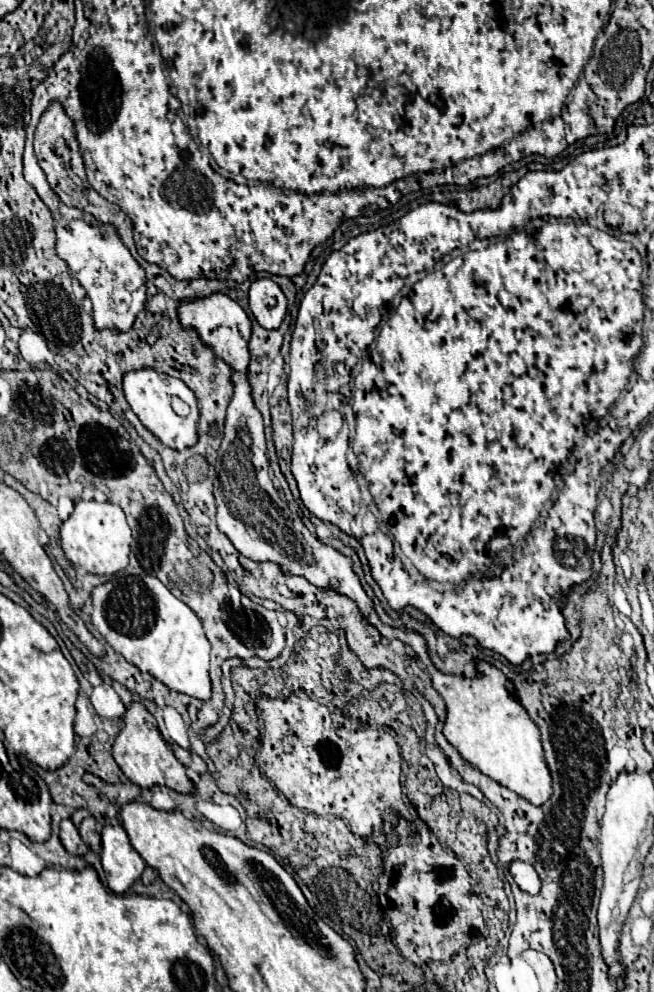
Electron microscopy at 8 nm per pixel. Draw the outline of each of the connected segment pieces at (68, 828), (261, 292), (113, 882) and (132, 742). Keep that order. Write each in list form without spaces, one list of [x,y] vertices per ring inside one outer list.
[[[71,818],[61,820],[61,826],[59,826],[59,838],[61,838],[61,844],[65,846],[65,850],[71,852],[73,856],[83,856],[83,854],[89,852],[87,844],[81,840],[79,830],[77,830],[75,824],[71,822]]]
[[[257,278],[249,288],[249,308],[263,328],[275,330],[287,314],[287,298],[277,282],[271,278]]]
[[[107,824],[101,832],[101,862],[107,874],[107,886],[115,894],[123,894],[145,870],[145,860],[131,846],[121,824]]]
[[[133,702],[131,708],[127,708],[127,716],[123,718],[123,728],[113,744],[113,758],[117,766],[123,770],[123,774],[137,786],[147,786],[147,788],[167,786],[181,794],[195,794],[195,784],[187,778],[185,766],[173,756],[171,746],[163,740],[157,720],[139,702]]]

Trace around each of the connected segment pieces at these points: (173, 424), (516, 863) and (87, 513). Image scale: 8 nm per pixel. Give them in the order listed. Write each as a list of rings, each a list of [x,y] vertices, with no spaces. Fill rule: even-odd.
[[[139,368],[129,370],[123,374],[123,392],[131,406],[131,410],[137,414],[137,418],[169,448],[183,450],[197,440],[197,420],[199,420],[199,408],[195,394],[177,378],[171,378],[167,374],[161,374],[153,368]],[[171,396],[179,396],[183,402],[189,404],[189,414],[179,416],[171,408]]]
[[[513,860],[509,864],[509,872],[511,876],[515,878],[517,886],[527,892],[527,894],[539,894],[539,888],[541,888],[541,880],[535,872],[535,868],[529,864],[529,862],[523,862],[523,860]]]
[[[79,500],[75,504],[75,512],[61,526],[61,548],[65,556],[73,562],[73,566],[83,568],[89,574],[111,576],[129,564],[129,544],[131,544],[131,528],[125,522],[123,510],[111,502],[95,502],[95,500]]]

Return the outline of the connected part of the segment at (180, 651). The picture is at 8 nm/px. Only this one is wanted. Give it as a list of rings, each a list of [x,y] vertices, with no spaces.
[[[119,576],[119,578],[113,578],[101,586],[97,586],[93,590],[93,614],[91,614],[91,620],[93,620],[93,626],[99,630],[99,634],[105,638],[105,642],[119,654],[125,656],[127,662],[135,664],[141,672],[149,672],[151,676],[155,676],[159,682],[163,682],[169,690],[175,690],[175,692],[183,692],[187,696],[195,696],[199,700],[209,700],[211,698],[211,678],[209,678],[209,640],[203,632],[203,626],[201,626],[201,620],[197,618],[197,614],[187,606],[183,604],[179,598],[175,598],[155,576]]]

